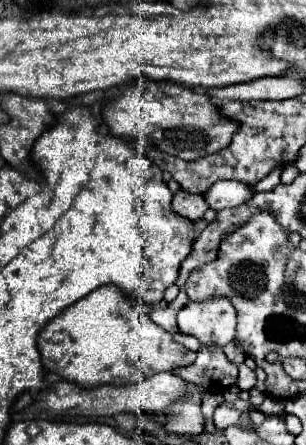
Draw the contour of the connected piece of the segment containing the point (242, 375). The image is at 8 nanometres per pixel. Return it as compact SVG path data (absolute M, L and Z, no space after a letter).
M239 364L239 380L237 386L241 390L251 390L255 386L255 372L249 370L245 364Z

